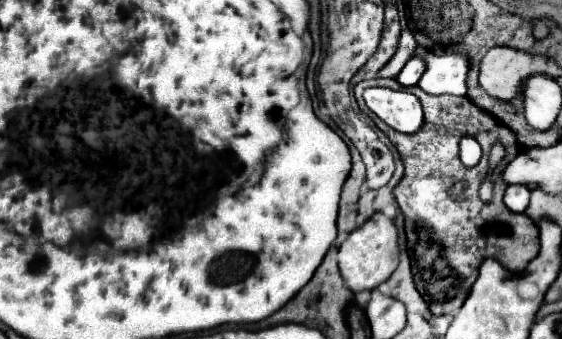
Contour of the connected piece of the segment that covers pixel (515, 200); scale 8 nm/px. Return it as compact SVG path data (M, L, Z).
M514 184L514 186L508 186L508 190L504 194L504 204L512 212L524 212L528 206L528 198L530 198L530 190L526 186Z

